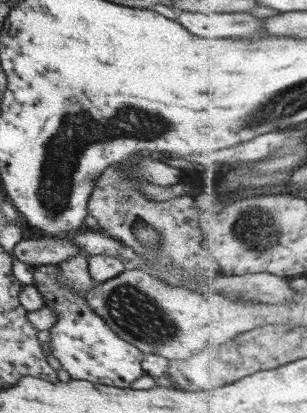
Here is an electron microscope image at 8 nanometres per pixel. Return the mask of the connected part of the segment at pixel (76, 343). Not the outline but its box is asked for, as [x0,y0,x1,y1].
[33,265,146,388]

